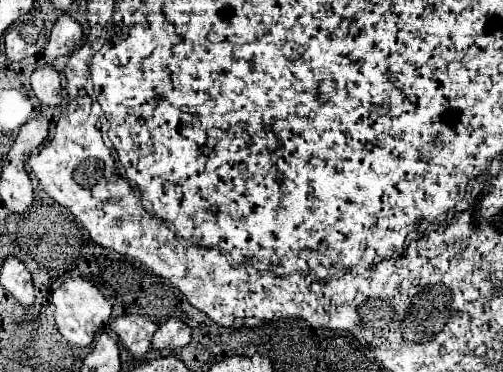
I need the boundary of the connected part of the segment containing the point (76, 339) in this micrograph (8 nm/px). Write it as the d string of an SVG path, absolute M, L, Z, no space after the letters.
M85 278L67 280L61 288L57 288L53 292L51 302L55 304L55 320L57 320L57 328L59 328L61 336L69 344L75 344L79 348L89 346L93 342L93 338L95 338L95 332L103 324L107 324L109 318L111 318L111 304L109 304L109 300L101 294L101 290L97 286L93 286Z

